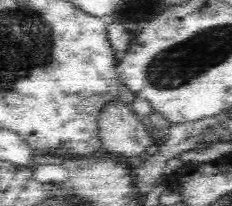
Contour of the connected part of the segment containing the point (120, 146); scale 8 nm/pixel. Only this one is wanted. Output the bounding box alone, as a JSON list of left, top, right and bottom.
[99,97,153,158]

